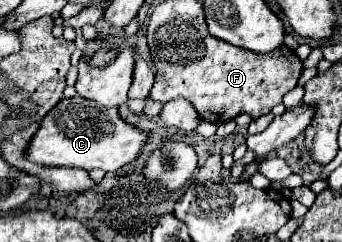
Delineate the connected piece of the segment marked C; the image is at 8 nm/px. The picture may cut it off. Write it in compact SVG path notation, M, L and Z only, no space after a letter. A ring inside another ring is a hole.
M75 96L71 100L67 100L67 98L59 100L59 104L43 118L39 132L33 136L33 140L27 148L27 158L37 164L45 164L45 166L67 166L67 168L83 168L83 170L101 168L103 172L115 172L115 170L131 164L141 154L147 140L149 140L147 132L125 122L119 116L117 106L115 108L99 108L99 104L95 104L93 100Z

